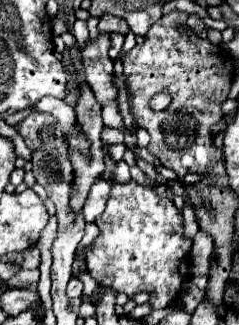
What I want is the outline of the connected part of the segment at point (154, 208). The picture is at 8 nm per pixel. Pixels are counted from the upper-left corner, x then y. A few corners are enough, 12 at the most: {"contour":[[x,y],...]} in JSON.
{"contour":[[150,179],[112,183],[86,253],[98,285],[178,301],[192,239]]}

